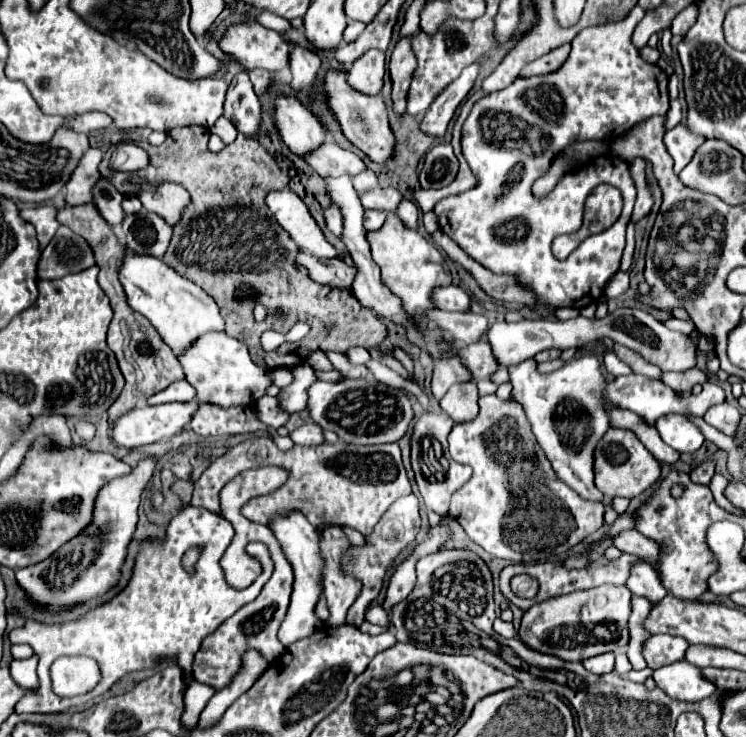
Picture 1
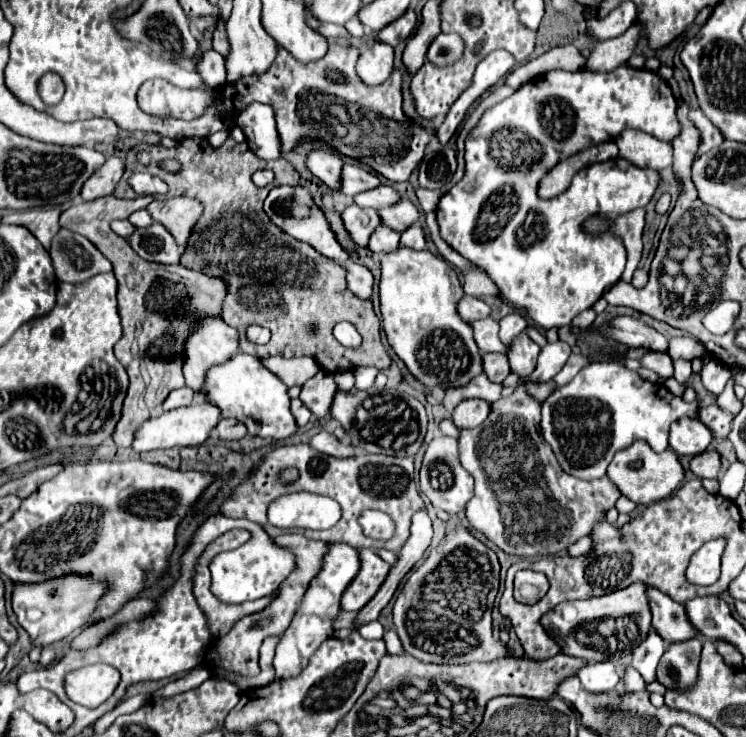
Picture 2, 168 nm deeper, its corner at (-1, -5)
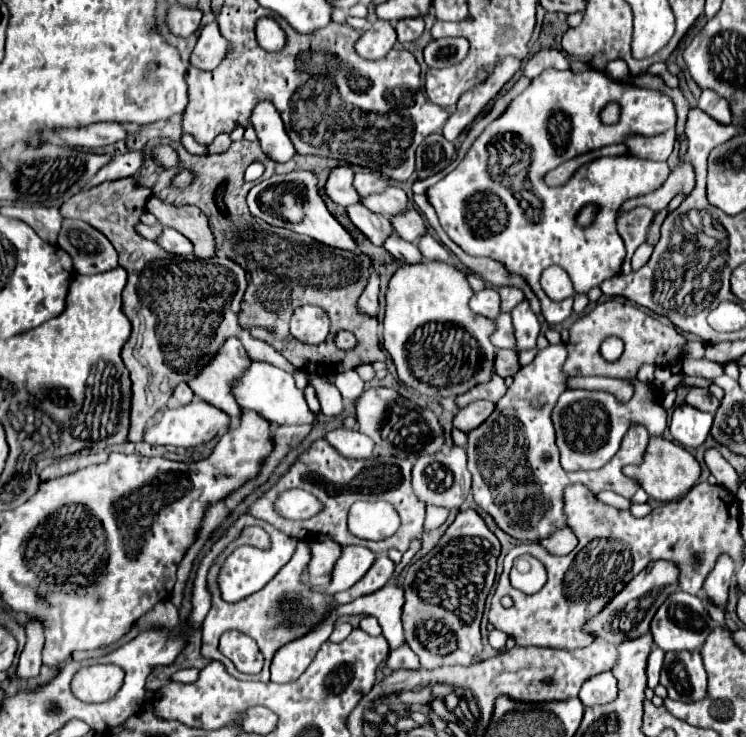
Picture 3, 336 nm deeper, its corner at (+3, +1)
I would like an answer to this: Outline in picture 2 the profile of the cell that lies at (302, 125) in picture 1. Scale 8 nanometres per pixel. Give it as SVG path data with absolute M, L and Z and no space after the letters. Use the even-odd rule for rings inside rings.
M320 148L310 150L306 156L308 170L334 190L338 190L338 182L340 182L340 162L342 162L340 156L334 156Z

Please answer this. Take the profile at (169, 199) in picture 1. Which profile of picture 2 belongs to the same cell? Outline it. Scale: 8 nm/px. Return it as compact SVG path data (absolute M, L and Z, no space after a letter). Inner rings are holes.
M188 196L168 198L168 200L152 200L146 210L150 216L168 228L168 232L176 238L176 244L184 248L184 242L188 240L188 234L196 220L202 214L202 204Z

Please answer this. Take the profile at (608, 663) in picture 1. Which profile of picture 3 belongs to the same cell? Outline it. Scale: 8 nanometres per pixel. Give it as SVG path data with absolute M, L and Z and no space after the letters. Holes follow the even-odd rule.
M602 672L600 676L594 676L594 680L584 682L584 688L580 690L580 700L584 706L602 706L618 696L618 682L612 672Z

